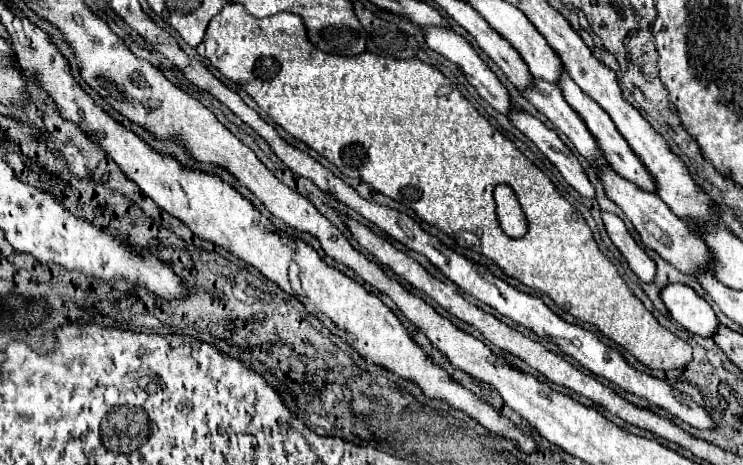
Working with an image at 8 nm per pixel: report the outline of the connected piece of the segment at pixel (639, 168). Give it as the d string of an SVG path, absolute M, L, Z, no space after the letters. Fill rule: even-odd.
M564 72L564 74L560 76L560 84L558 84L560 90L562 90L562 96L564 96L564 100L572 106L572 110L584 120L584 124L588 126L590 134L594 136L594 140L596 140L602 156L606 156L608 164L610 164L616 172L620 172L620 176L626 176L628 180L632 180L636 186L640 186L640 188L644 188L644 190L648 190L648 192L656 192L656 186L654 186L652 176L648 176L648 170L644 170L644 164L640 164L640 160L636 158L636 154L632 152L632 148L628 146L628 142L618 134L612 118L610 118L590 96L586 96L586 94L580 90L580 86L578 86L570 76L566 76L566 74L568 74L568 72Z

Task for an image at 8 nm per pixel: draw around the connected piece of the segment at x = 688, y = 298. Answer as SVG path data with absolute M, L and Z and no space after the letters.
M668 284L660 290L660 300L666 304L672 318L688 332L710 338L718 328L718 318L710 304L686 284Z

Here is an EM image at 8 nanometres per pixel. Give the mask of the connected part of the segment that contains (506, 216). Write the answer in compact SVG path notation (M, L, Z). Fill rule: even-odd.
M500 184L494 188L494 200L496 200L496 216L500 222L500 228L510 238L520 238L526 234L526 218L518 204L518 198L514 190L506 184Z

